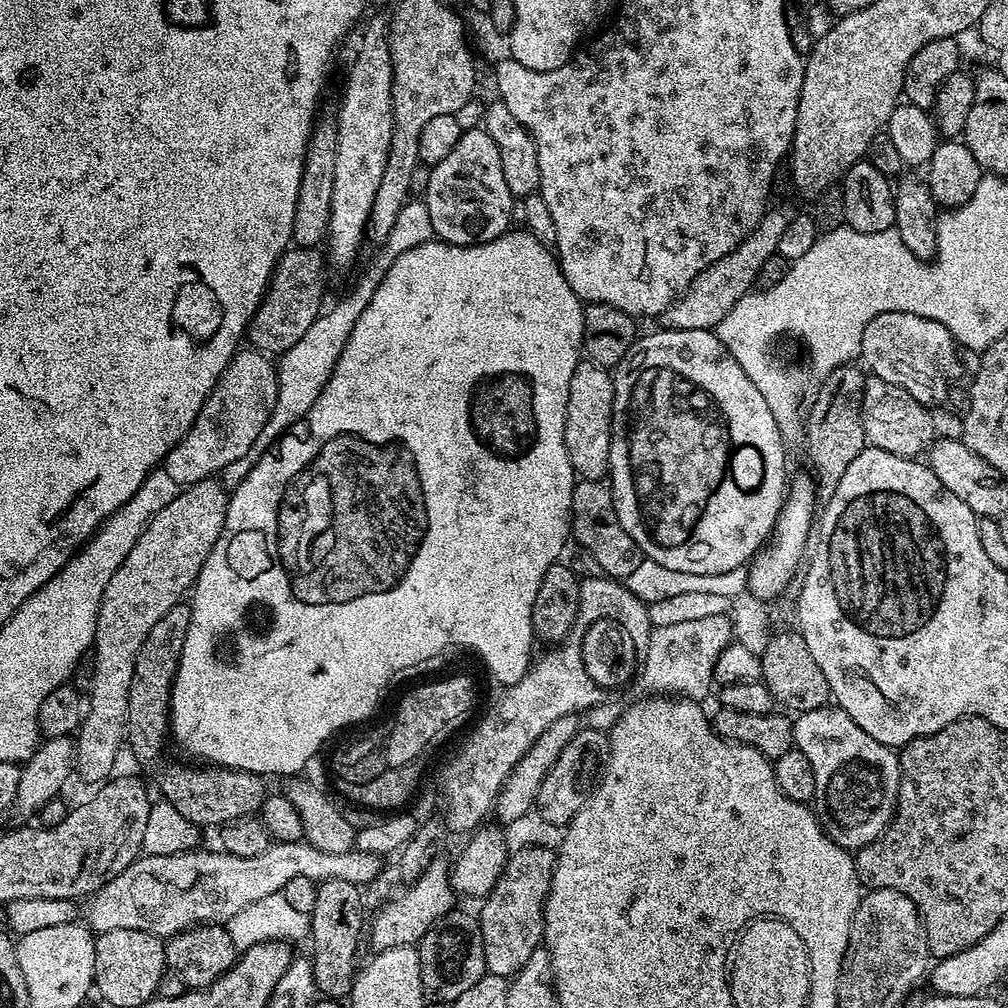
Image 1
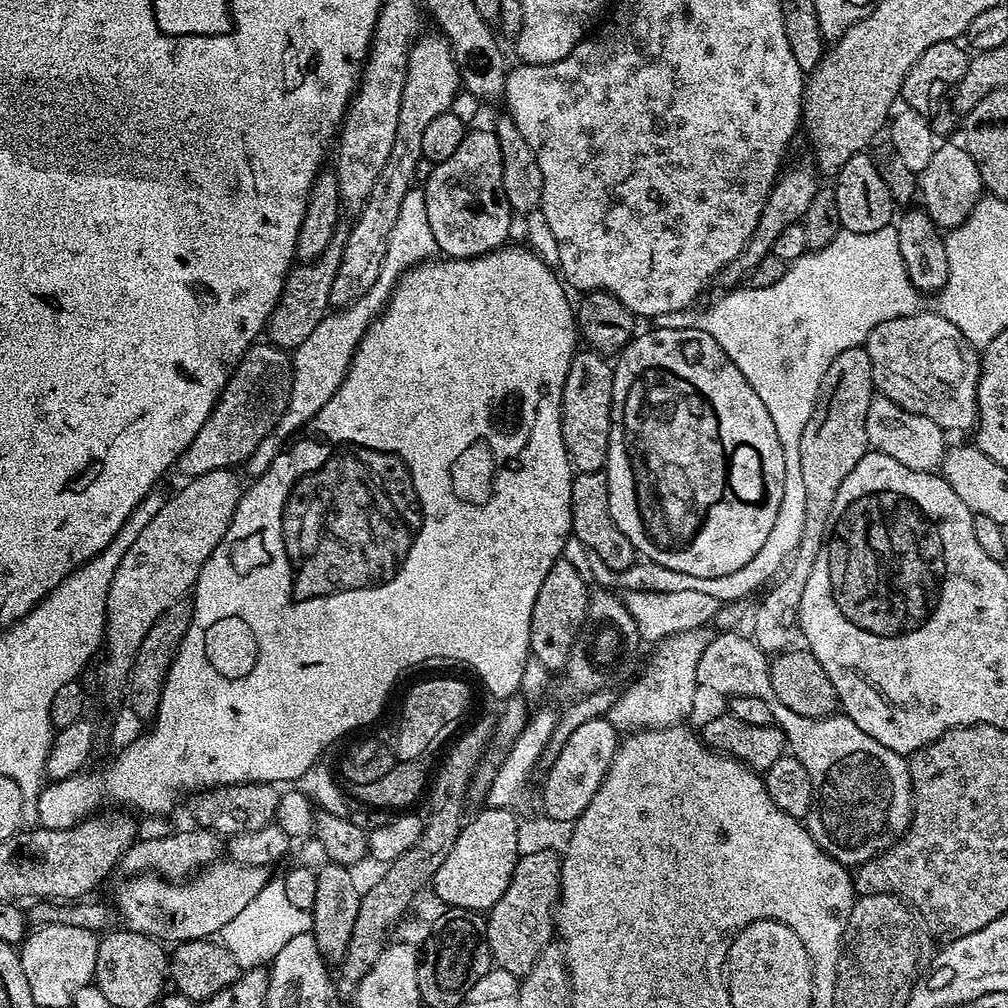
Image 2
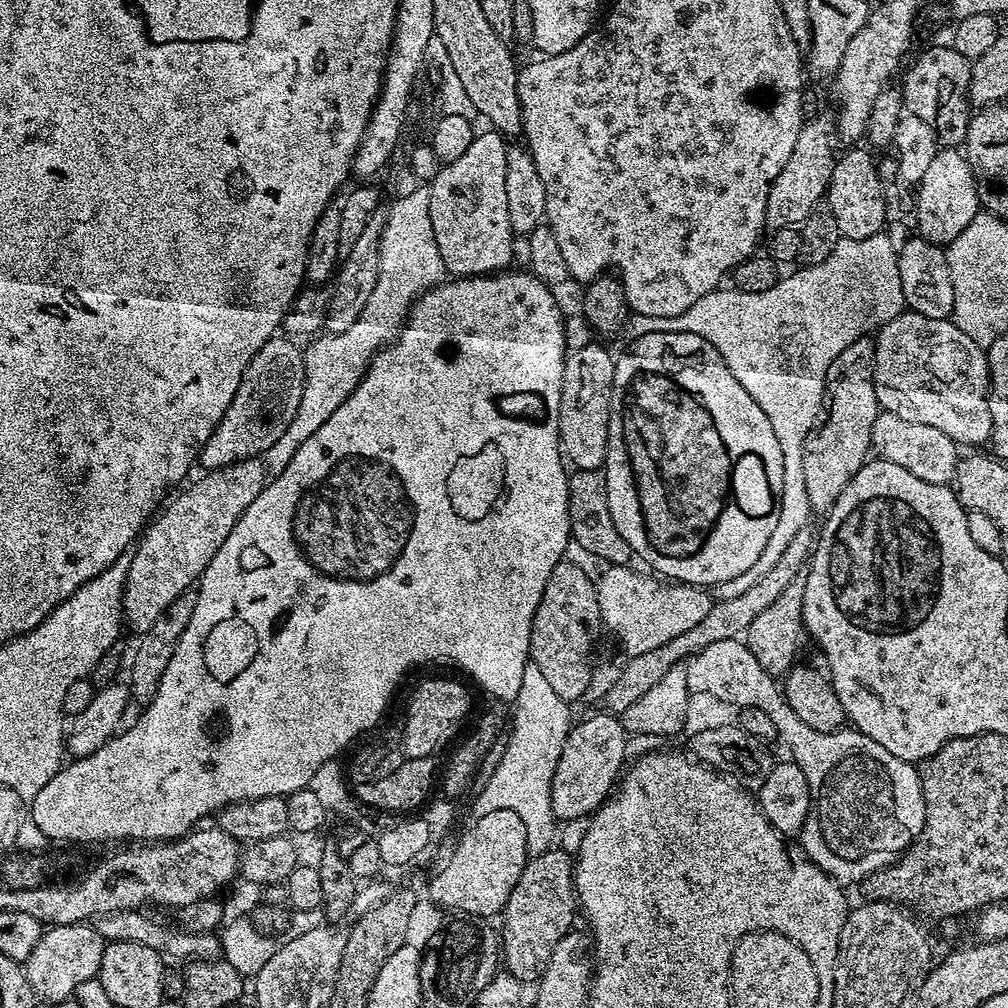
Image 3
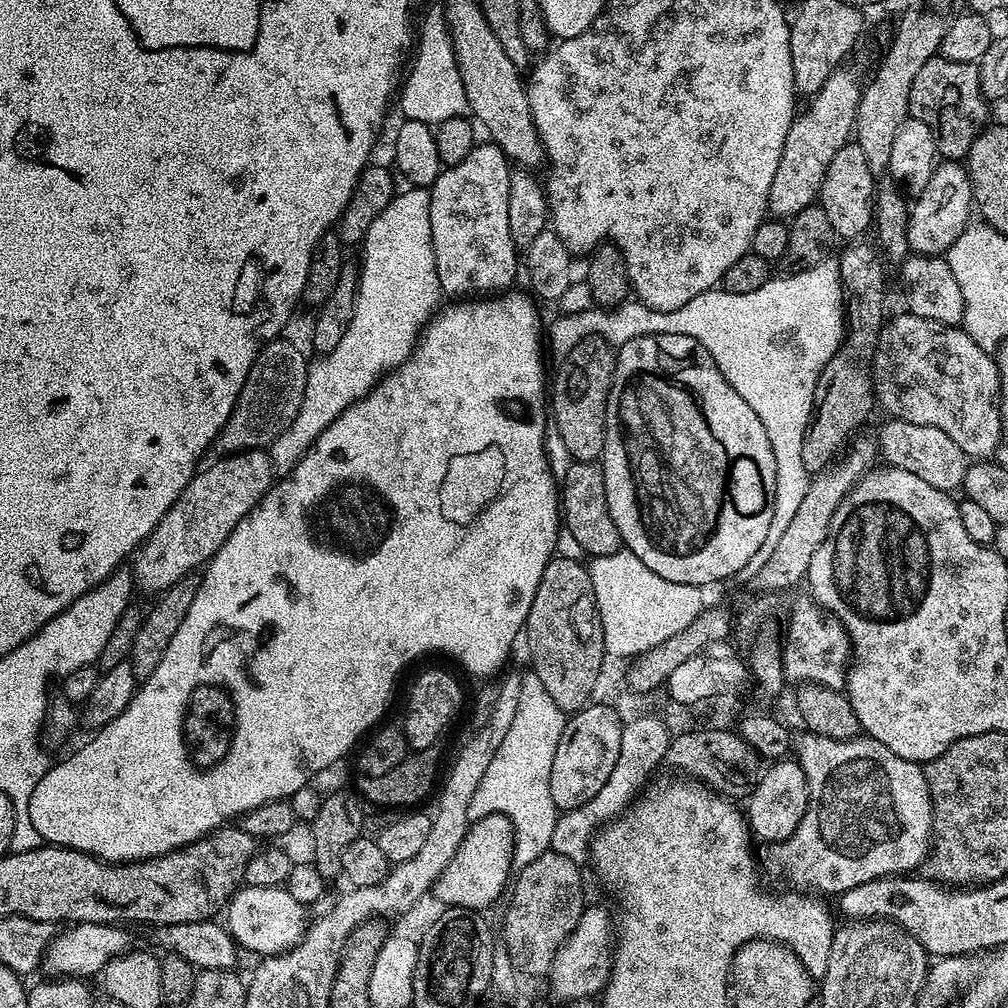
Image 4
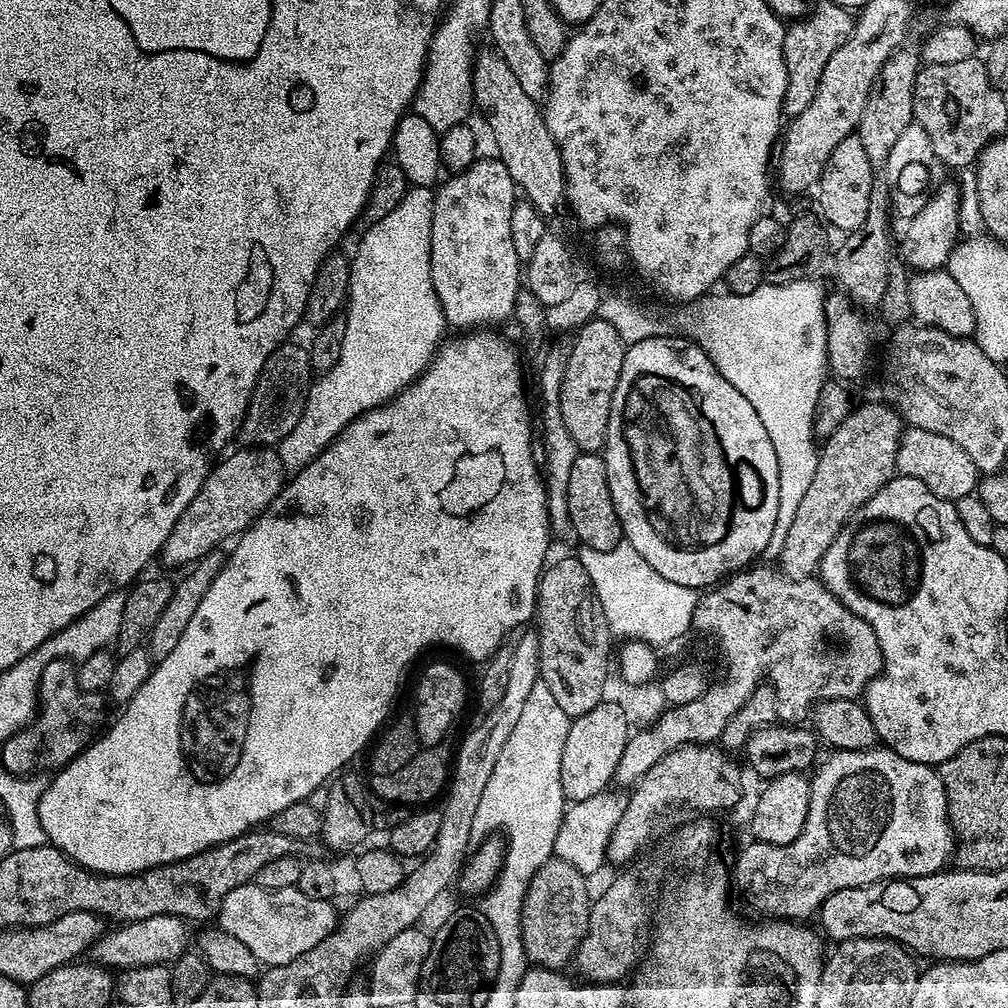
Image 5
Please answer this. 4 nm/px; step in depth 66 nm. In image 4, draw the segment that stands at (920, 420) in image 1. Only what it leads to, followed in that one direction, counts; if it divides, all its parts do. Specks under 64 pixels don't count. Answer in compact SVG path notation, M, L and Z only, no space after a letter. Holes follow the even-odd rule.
M895 418L885 419L878 435L878 450L889 465L902 470L910 470L910 474L918 474L922 482L930 482L938 490L952 494L963 485L964 475L970 460L964 451L942 430L934 430L934 426L918 426L914 422L906 422Z

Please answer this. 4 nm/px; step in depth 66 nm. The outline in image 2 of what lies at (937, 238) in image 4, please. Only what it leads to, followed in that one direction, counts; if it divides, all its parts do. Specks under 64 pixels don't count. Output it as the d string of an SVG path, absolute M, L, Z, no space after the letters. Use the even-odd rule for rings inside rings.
M960 142L941 143L934 158L930 158L930 166L926 166L926 170L919 173L918 180L920 196L924 199L923 211L927 212L928 217L941 230L951 230L966 222L966 218L974 210L984 192L984 183L978 174L978 166Z

